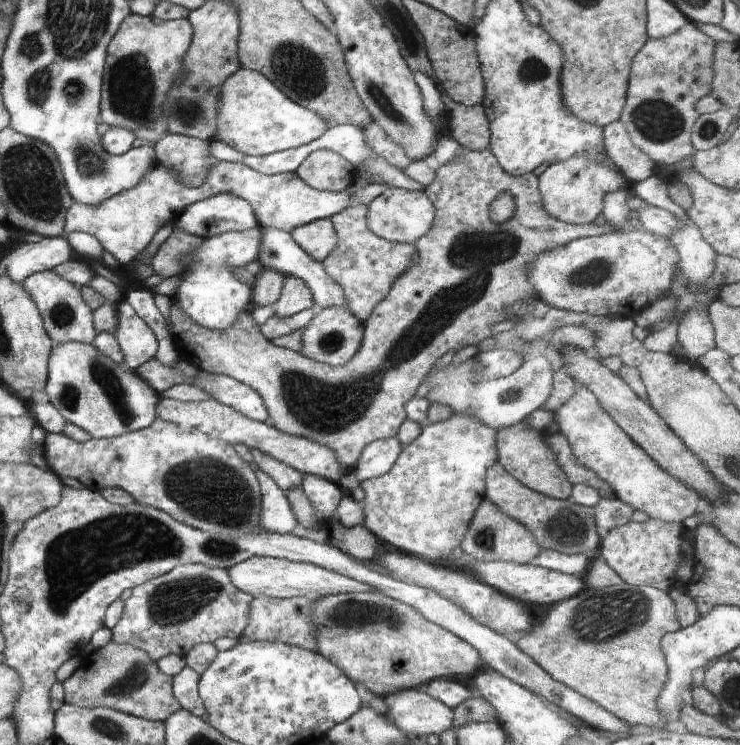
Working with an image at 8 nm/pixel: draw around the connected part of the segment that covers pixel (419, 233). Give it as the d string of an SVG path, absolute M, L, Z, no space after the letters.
M390 187L374 198L368 205L366 222L370 232L392 243L410 243L420 240L428 234L434 224L434 204L425 192L410 192L400 188Z

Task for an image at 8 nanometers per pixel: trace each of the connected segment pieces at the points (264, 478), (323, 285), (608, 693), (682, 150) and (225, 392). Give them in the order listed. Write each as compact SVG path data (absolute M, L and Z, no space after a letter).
M260 468L255 471L255 475L259 482L262 498L262 512L260 512L262 516L260 516L260 527L257 532L264 530L289 535L298 520L290 508L286 492L280 490L280 486L276 486L276 480Z
M262 229L262 246L257 260L261 263L263 268L270 268L270 270L278 270L278 272L287 276L296 276L302 282L306 282L306 286L312 292L312 298L316 306L320 308L328 308L338 306L338 308L348 308L348 300L344 296L342 290L335 280L332 280L320 262L316 262L309 254L306 254L300 246L294 242L291 234L284 232L284 230L268 230Z
M626 583L606 588L588 587L574 598L545 608L541 620L540 626L522 636L516 646L544 672L629 724L644 724L652 729L664 729L668 725L666 718L662 718L662 710L658 710L658 696L668 680L661 640L665 634L682 627L669 593L654 587L630 586Z
M687 21L671 36L648 38L646 45L634 56L619 120L634 147L656 165L670 167L696 152L691 144L691 134L700 115L694 106L701 97L711 92L715 44L692 21Z
M202 372L196 376L194 385L210 394L216 402L229 406L246 418L266 422L270 416L262 394L234 378L222 374L210 376L210 373Z

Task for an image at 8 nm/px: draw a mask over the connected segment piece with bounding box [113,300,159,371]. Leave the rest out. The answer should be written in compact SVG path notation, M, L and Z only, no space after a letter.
M125 300L116 305L116 312L118 326L113 334L124 354L124 364L134 371L145 361L155 358L158 339L150 326Z

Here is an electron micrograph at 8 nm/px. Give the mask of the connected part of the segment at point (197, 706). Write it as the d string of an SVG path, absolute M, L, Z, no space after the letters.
M185 666L180 673L172 677L172 680L174 698L180 702L181 708L188 712L199 713L200 717L206 720L206 708L198 692L200 674L189 666Z

